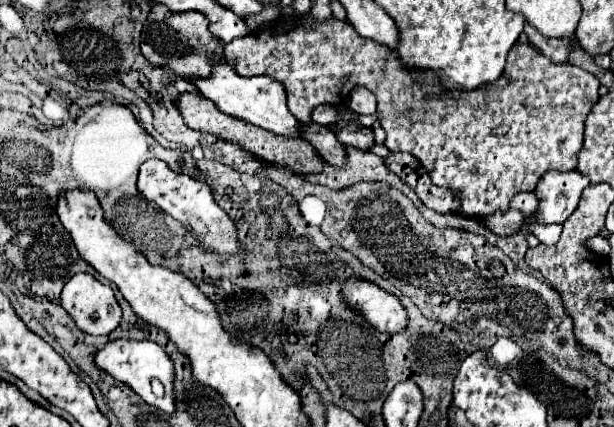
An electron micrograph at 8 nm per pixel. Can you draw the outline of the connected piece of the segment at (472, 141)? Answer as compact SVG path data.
M282 20L276 24L276 26L268 26L268 28L258 28L254 30L254 34L248 34L244 38L236 38L232 40L230 44L224 46L224 54L226 58L232 60L232 66L236 68L236 72L240 76L268 76L272 80L278 80L280 84L284 84L284 90L286 90L286 96L288 96L288 108L290 112L304 124L308 126L312 122L312 110L320 104L330 104L330 106L336 106L336 104L344 104L346 98L348 98L348 92L362 84L366 86L378 100L378 120L382 124L382 128L386 130L388 138L386 138L386 146L390 148L390 152L408 152L412 156L416 156L420 160L420 164L428 170L430 178L434 184L438 186L446 186L448 190L456 192L456 196L460 196L460 212L462 216L476 216L476 218L484 218L484 216L490 216L494 212L506 212L508 210L508 204L510 204L510 198L518 192L532 192L532 188L536 188L536 180L540 180L540 176L548 170L574 170L576 168L576 156L580 152L580 146L584 142L584 120L586 120L586 114L592 110L592 106L598 102L598 78L592 76L590 72L574 66L574 64L554 64L550 62L542 52L538 52L534 46L530 44L514 44L508 52L508 62L506 62L506 70L502 72L502 76L492 82L492 84L484 84L476 90L470 90L470 92L464 92L464 90L446 90L444 86L440 86L438 82L438 76L432 72L432 70L422 70L422 72L412 72L410 68L406 68L400 58L396 56L396 52L388 50L388 48L382 48L382 44L376 44L374 40L368 40L368 38L362 38L350 24L346 22L340 22L340 20L328 20L328 22L314 22L314 28L304 28L300 24L300 20L290 20L288 24L284 24Z

